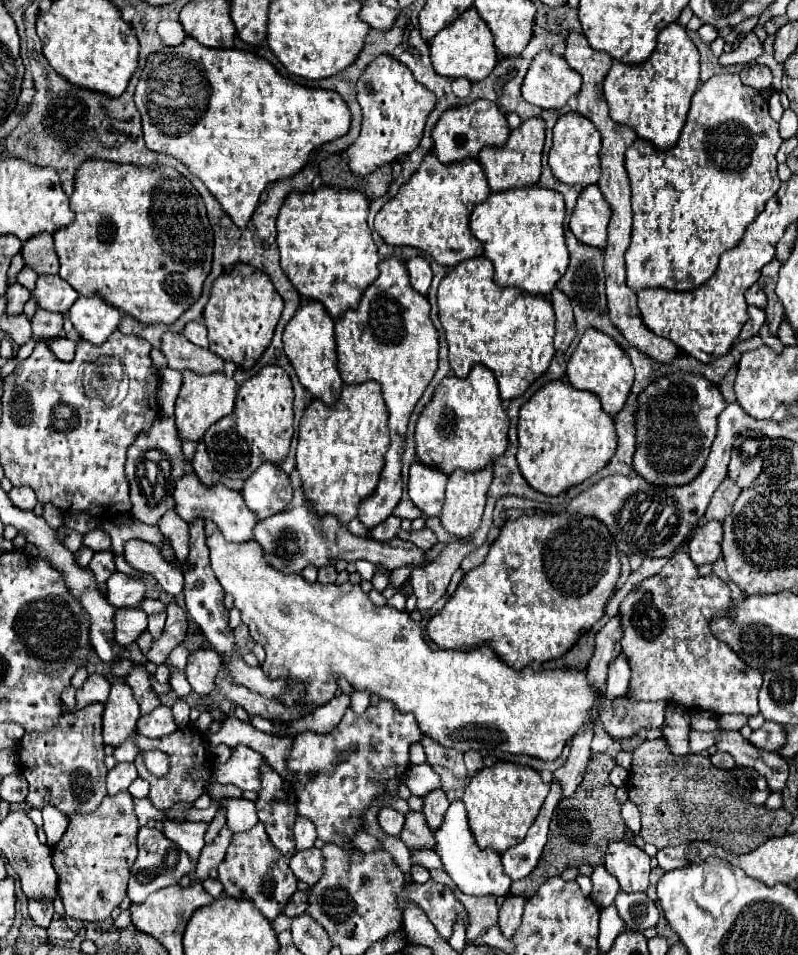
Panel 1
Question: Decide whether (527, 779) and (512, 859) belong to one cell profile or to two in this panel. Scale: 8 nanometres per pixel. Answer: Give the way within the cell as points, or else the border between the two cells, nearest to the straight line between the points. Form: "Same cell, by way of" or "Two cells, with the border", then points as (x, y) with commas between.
Two cells, with the border (501, 855), (525, 839), (529, 828), (537, 819), (545, 798), (550, 792), (550, 784)

